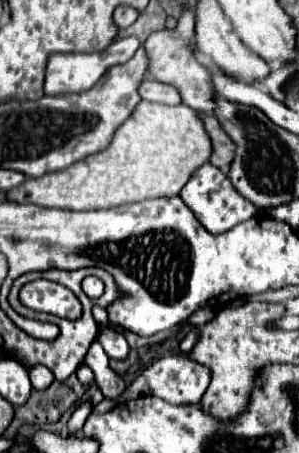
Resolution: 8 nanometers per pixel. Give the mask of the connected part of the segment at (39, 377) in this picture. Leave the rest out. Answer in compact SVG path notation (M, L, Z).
M34 365L32 369L30 369L30 381L32 381L32 387L34 385L40 385L40 387L50 387L50 383L54 381L54 377L52 377L52 373L50 373L50 369L48 367L44 367L44 365Z

